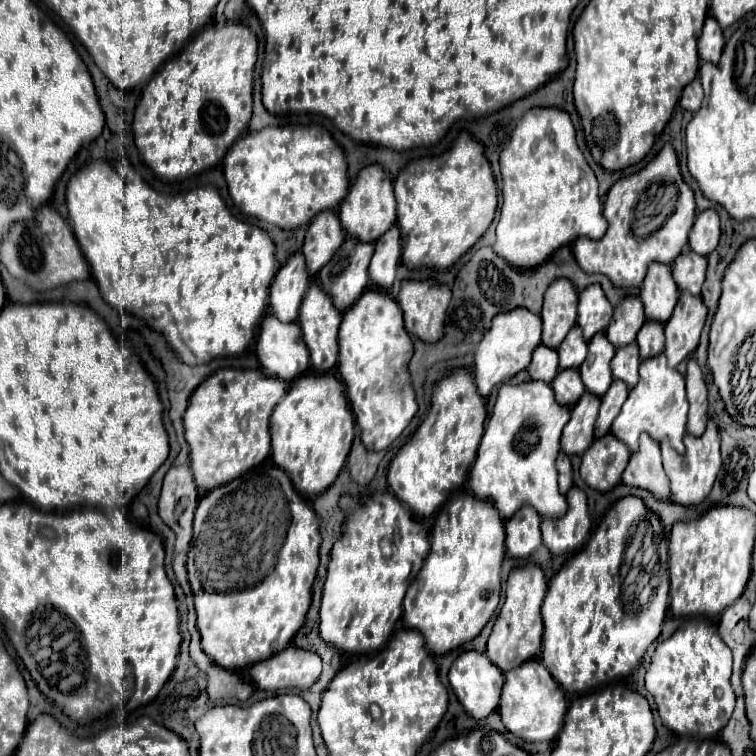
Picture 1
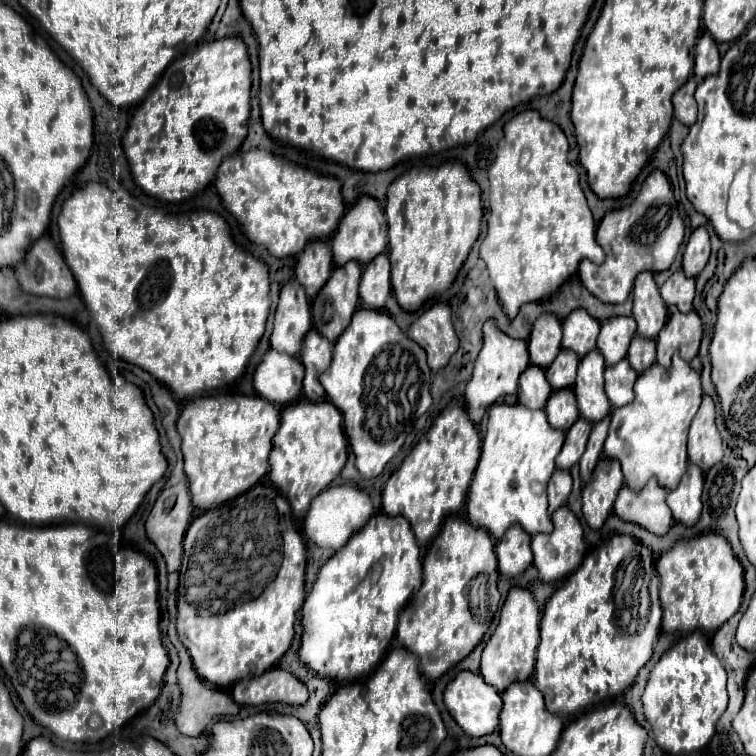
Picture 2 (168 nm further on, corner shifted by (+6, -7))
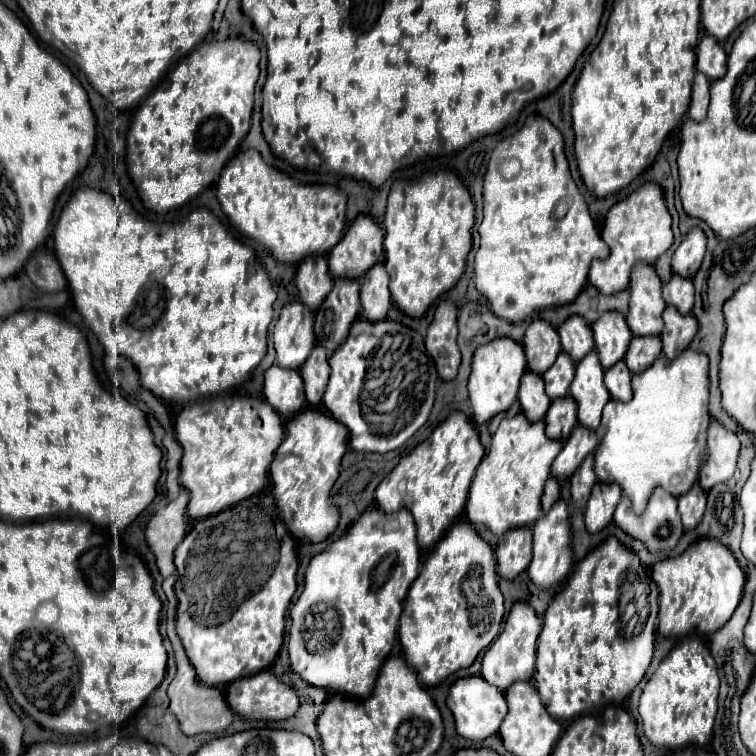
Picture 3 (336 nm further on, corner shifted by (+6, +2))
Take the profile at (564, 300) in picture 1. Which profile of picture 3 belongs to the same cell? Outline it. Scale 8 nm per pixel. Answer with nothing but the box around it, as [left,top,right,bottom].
[522,319,562,375]

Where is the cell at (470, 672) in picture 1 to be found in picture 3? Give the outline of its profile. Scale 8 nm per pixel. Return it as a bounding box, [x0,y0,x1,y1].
[446,677,508,741]

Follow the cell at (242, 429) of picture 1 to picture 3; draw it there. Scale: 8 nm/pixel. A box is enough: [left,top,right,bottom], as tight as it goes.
[174,393,284,519]

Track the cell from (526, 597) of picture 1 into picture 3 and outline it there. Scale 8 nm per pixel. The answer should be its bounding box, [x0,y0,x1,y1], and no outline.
[480,603,542,691]

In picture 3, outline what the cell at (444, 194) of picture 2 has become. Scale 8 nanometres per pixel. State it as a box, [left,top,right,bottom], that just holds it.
[382,173,472,319]

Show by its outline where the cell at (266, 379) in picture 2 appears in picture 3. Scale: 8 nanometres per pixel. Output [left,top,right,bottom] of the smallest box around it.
[264,365,306,417]

